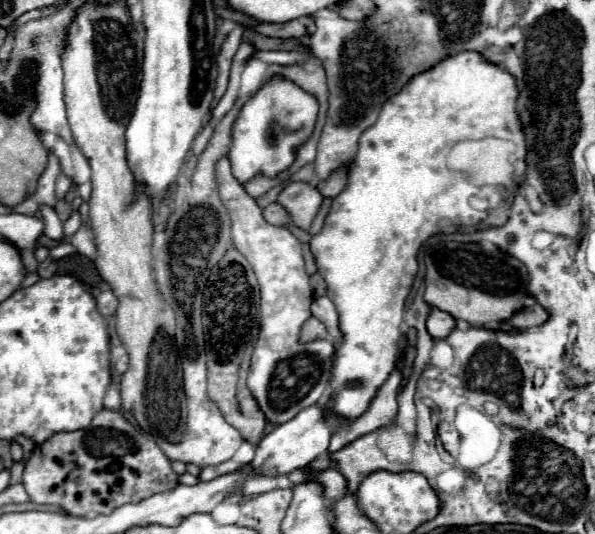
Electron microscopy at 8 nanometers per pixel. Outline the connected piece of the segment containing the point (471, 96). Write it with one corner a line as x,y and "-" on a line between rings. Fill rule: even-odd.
461,52
457,56
451,56
447,60
443,60
441,64
437,64
435,68
415,76
399,94
395,94
393,98
389,98
381,112
379,112
379,120
363,132
363,136
359,138
359,152
353,160
353,166
349,168
349,176
347,176
347,186
345,190
333,200
331,204
331,210
325,218
325,224
321,228
321,232
317,236
311,238
311,252
315,256
315,262
317,262
317,270
319,274
323,276
325,284
327,284
327,296
333,300
335,308
337,308
337,314
339,314
339,330
343,334
339,346
335,348
335,354
333,354
333,366
331,366
331,380
329,380
329,396
327,396
327,402
325,402
325,408
333,414
333,416
339,416
343,418
343,426
355,422
361,414
365,414
377,394
377,390
383,386
383,382
389,378
389,374
393,372
395,368
395,358
397,358
397,342
401,338
401,322
403,322
403,312
405,312
405,300
407,300
407,294
411,290
411,284
413,284
413,278
417,274
417,252
421,248
421,244
437,234
437,232
443,232
443,228
459,228
459,226
467,226
467,228
485,228
489,224
501,224
507,216
507,204
511,202
513,198
513,190
501,190
501,188
475,188
475,184
471,184
467,180
467,176
463,176
461,172
455,172
451,168
447,168
443,164
443,156
449,154
449,150
457,144
457,142
463,142
463,140
481,140
481,138
487,138
487,136
495,136
495,138
501,138
501,140
509,140
515,144
517,148
517,156
523,160
525,156
525,136
523,136
523,130
521,130
521,122
517,118
517,112
515,112
515,102
517,102
517,86
515,86
515,78
511,74
507,74
505,70
497,68
495,64
489,64
481,54
477,52
-
475,196
481,196
481,198
487,198
487,208
485,210
477,210
473,204
471,204
471,198

